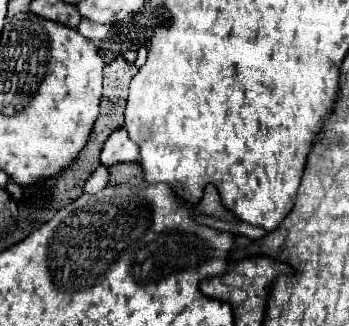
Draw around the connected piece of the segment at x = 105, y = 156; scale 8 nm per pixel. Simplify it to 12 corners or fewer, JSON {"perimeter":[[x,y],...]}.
{"perimeter":[[125,129],[113,131],[101,151],[105,167],[131,163],[137,145]]}

